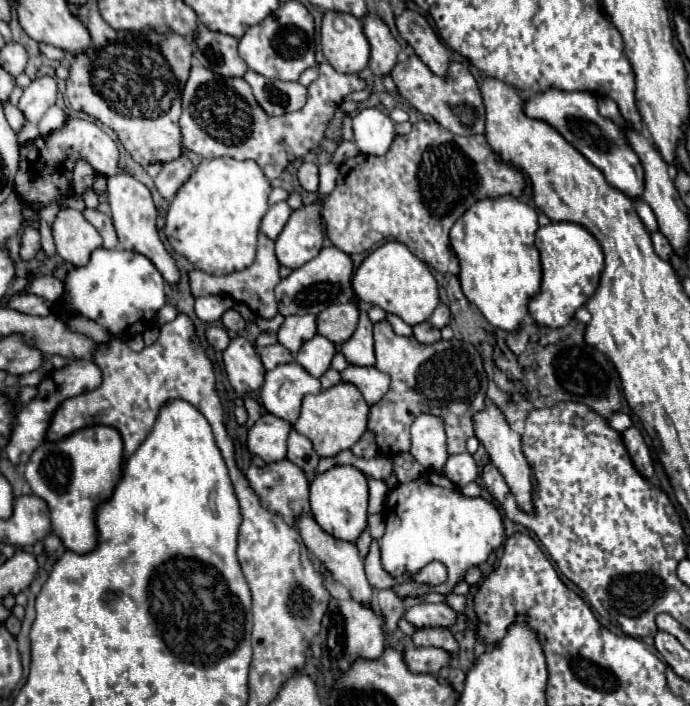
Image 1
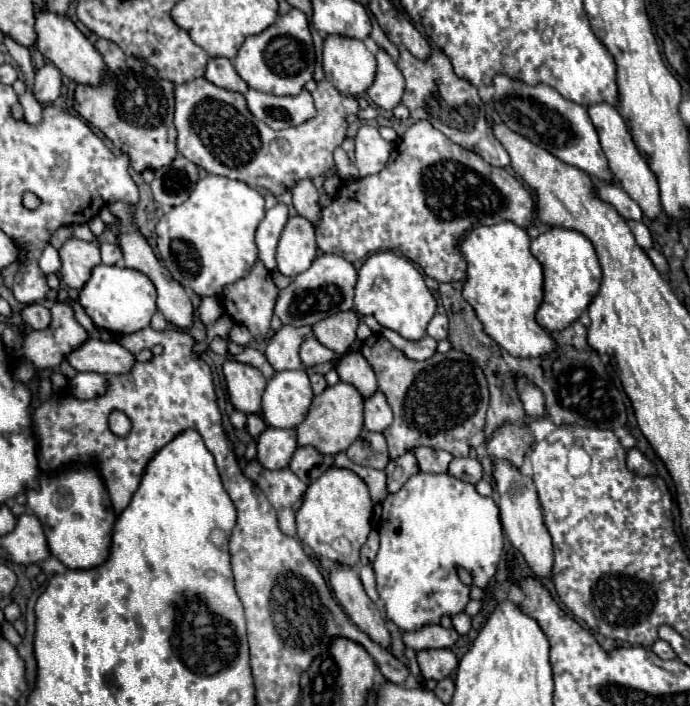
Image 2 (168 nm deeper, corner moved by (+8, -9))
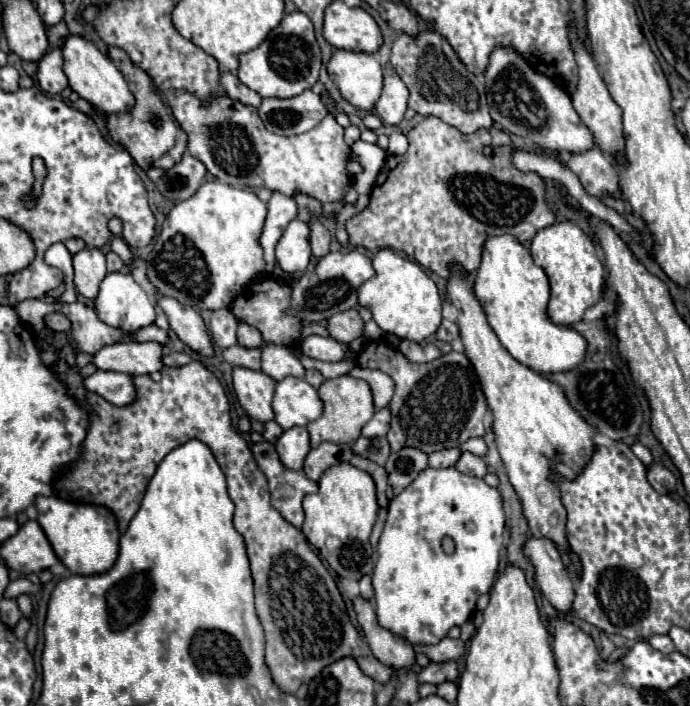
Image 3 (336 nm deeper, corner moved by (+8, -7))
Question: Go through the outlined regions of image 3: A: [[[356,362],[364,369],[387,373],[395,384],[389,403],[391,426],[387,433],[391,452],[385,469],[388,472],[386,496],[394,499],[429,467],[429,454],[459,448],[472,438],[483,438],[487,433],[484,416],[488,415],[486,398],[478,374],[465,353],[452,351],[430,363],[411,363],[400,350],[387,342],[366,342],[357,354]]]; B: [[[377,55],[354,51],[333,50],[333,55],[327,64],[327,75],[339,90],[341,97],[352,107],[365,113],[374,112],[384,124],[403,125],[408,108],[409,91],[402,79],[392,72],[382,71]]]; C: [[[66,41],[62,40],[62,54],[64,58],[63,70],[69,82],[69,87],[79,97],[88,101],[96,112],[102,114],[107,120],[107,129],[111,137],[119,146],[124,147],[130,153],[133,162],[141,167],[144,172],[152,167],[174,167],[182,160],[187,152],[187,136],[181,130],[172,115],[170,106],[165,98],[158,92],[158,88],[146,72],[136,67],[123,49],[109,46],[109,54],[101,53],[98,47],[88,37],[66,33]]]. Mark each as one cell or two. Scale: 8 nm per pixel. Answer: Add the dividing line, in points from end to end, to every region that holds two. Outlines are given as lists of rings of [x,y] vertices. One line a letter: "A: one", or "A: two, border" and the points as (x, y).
A: two, border (391, 452), (403, 446), (412, 446), (428, 454)
B: two, border (386, 71), (383, 76), (379, 97), (372, 109), (373, 111)
C: two, border (108, 55), (123, 76), (134, 97), (134, 104), (130, 110), (105, 116)

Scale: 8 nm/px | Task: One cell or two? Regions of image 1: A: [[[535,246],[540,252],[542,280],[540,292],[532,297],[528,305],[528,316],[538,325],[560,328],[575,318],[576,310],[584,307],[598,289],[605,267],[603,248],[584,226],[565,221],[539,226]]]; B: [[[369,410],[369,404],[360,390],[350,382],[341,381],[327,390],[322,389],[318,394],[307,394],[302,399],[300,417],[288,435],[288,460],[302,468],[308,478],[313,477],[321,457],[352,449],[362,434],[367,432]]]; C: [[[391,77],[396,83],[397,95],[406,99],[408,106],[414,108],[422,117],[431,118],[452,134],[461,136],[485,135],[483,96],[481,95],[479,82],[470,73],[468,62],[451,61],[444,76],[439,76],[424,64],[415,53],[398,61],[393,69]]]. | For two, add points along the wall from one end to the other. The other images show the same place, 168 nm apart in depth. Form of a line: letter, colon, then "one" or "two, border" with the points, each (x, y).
A: one
B: two, border (293, 429), (307, 437), (320, 457)
C: one

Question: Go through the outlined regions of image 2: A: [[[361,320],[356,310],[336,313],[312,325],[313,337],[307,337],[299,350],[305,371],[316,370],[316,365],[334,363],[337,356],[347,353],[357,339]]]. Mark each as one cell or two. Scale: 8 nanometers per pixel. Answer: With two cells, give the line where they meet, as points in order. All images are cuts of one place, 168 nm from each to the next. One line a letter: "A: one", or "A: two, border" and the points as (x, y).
A: two, border (313, 337), (327, 346), (336, 356)

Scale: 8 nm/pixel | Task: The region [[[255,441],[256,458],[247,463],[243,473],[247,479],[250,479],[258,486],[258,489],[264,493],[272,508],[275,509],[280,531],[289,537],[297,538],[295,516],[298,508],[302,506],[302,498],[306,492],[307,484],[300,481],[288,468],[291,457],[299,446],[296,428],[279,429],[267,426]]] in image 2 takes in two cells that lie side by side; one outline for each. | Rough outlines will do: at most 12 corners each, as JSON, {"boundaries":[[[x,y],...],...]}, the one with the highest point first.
{"boundaries":[[[267,426],[256,441],[258,464],[288,468],[296,428]],[[256,460],[243,473],[275,509],[280,531],[297,538],[307,484],[290,468]]]}

